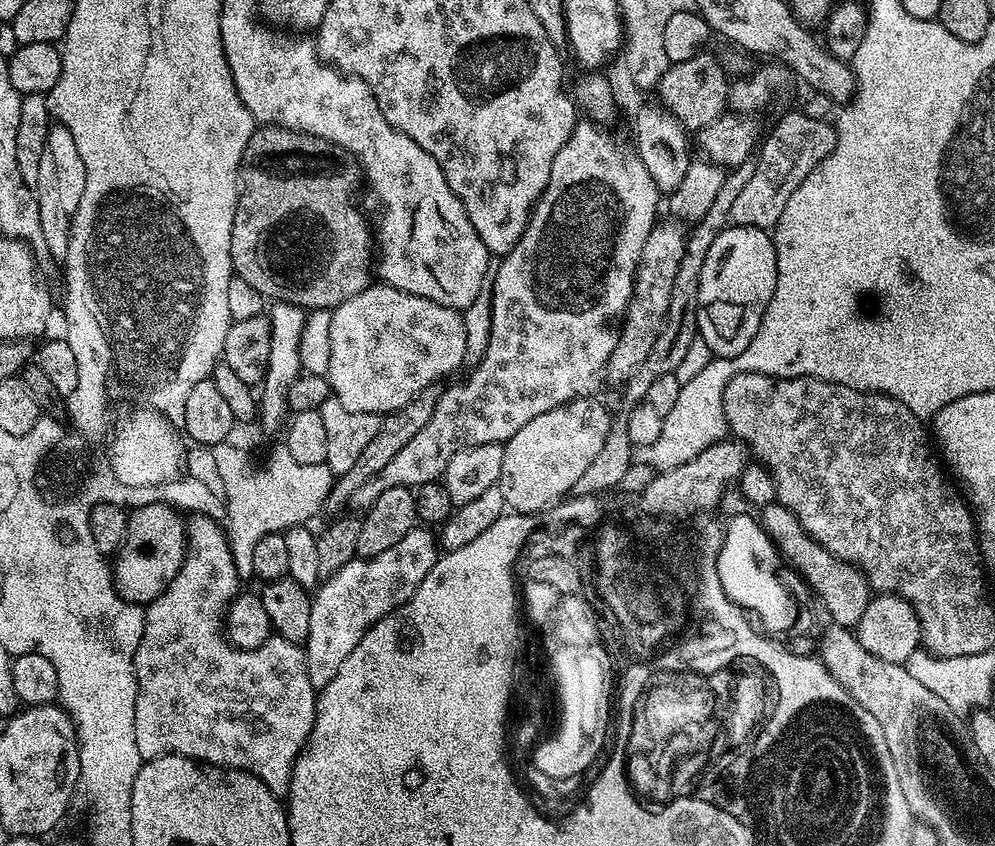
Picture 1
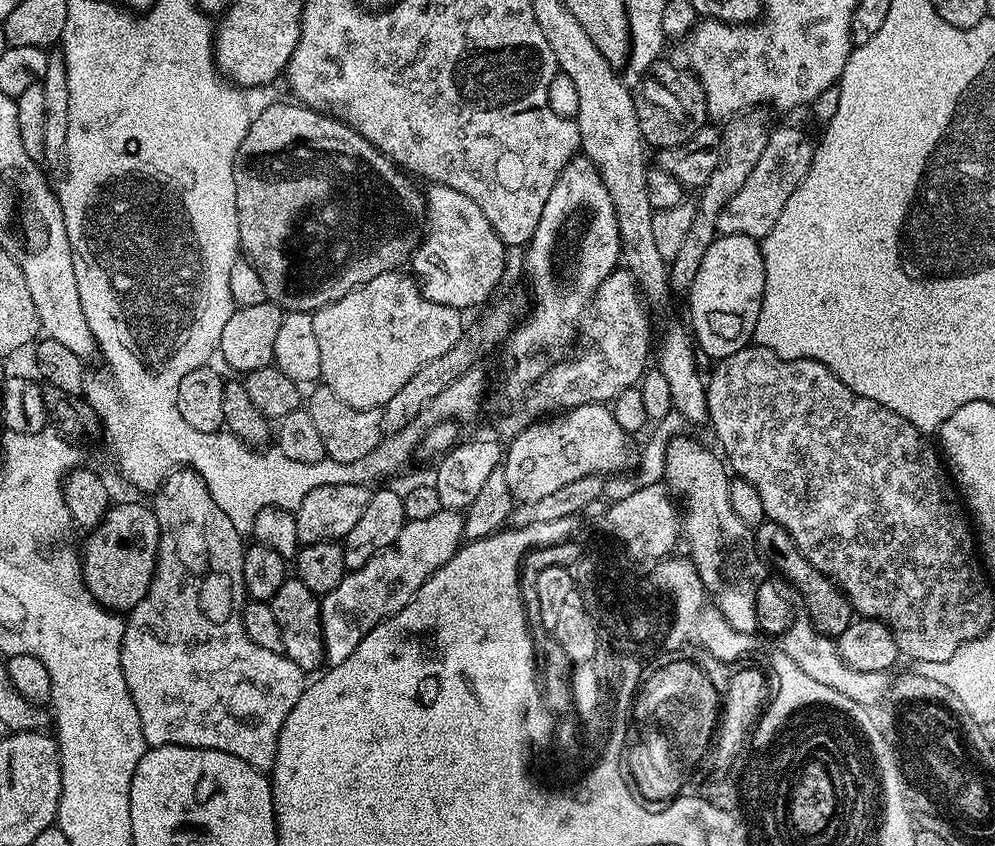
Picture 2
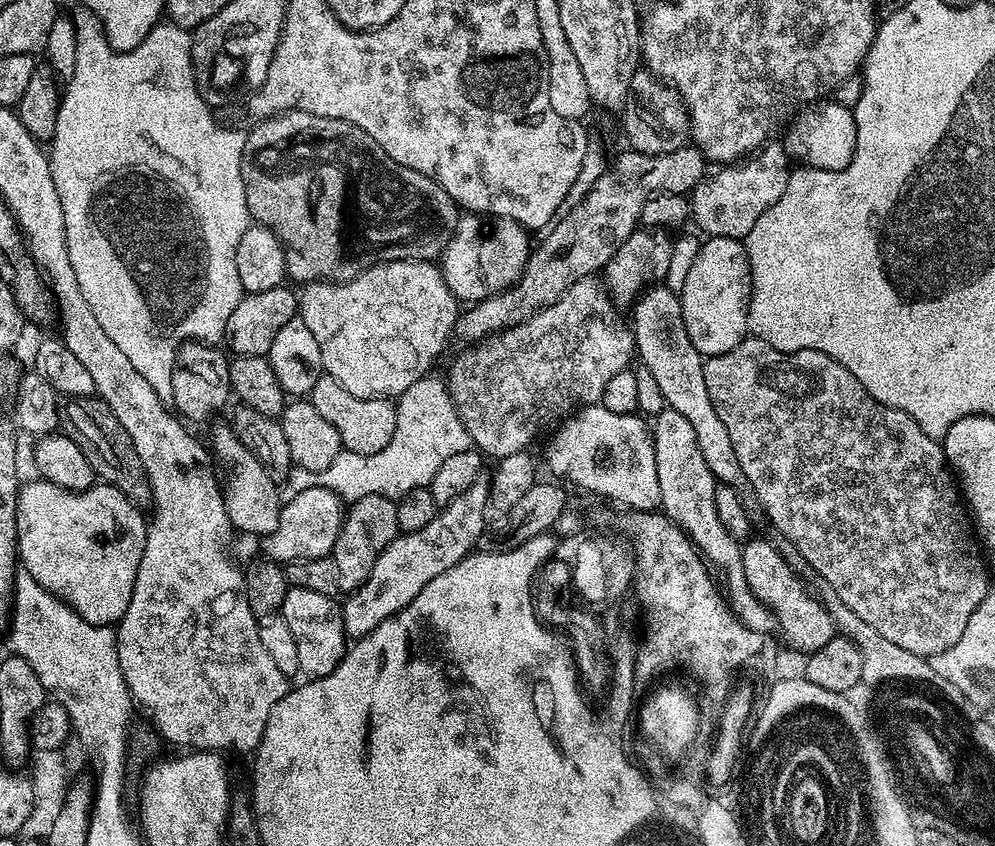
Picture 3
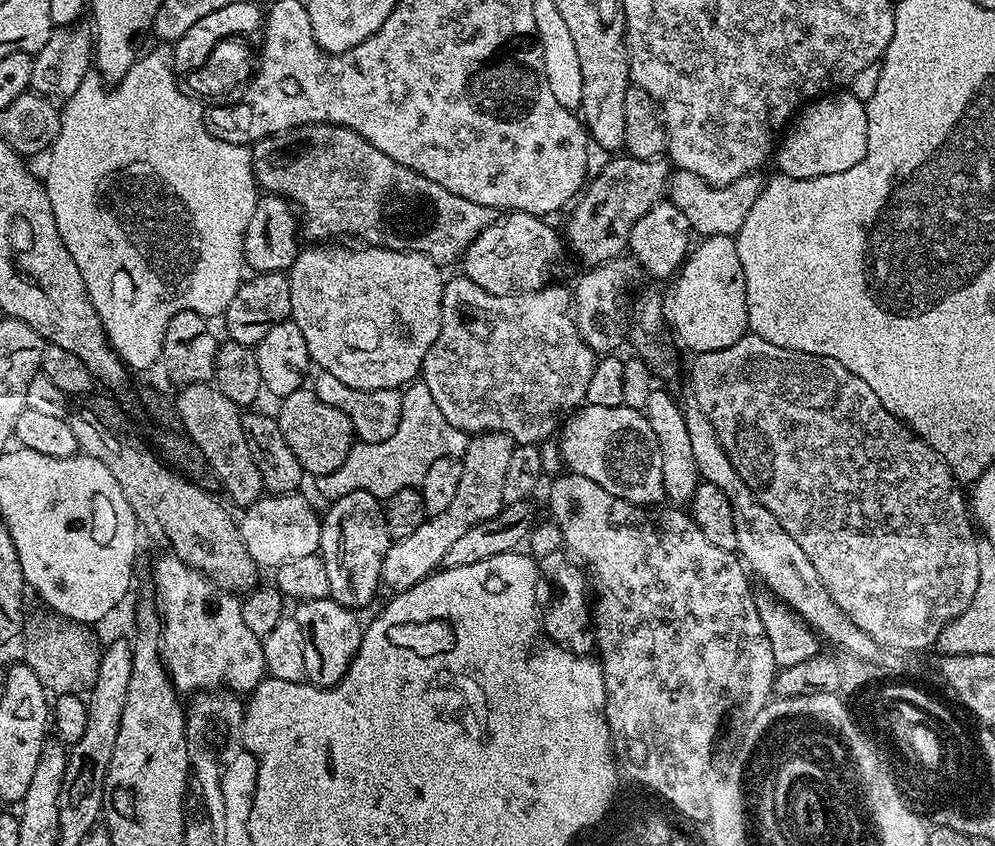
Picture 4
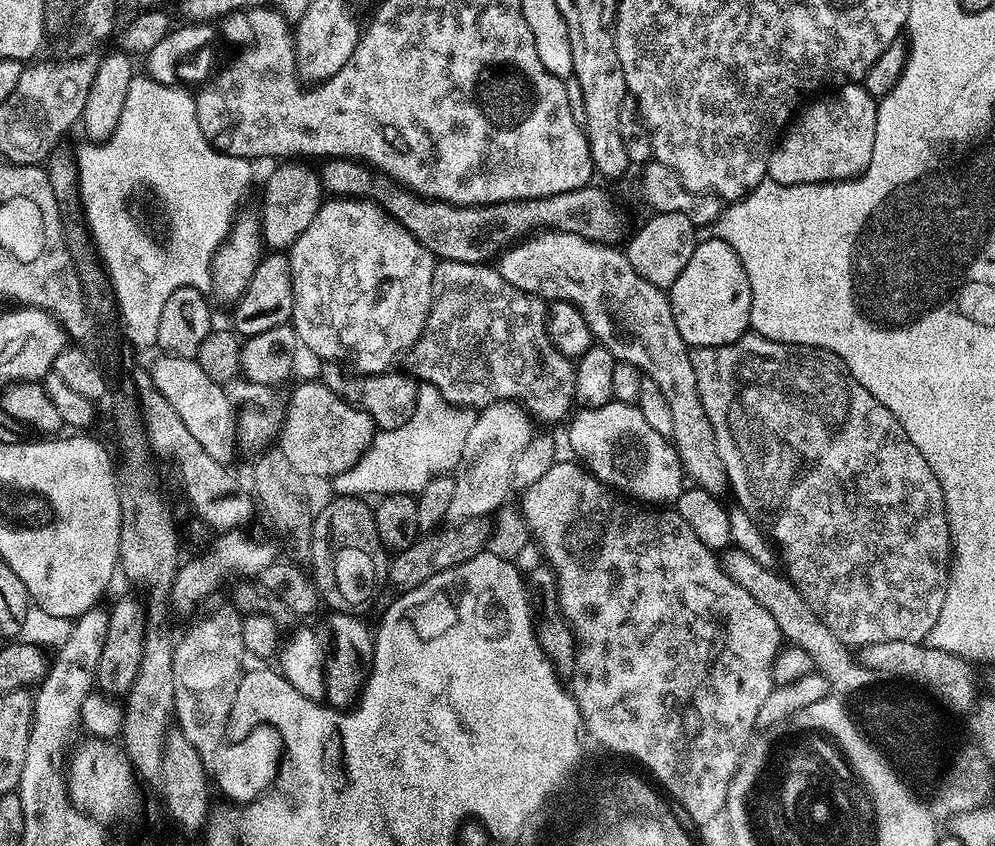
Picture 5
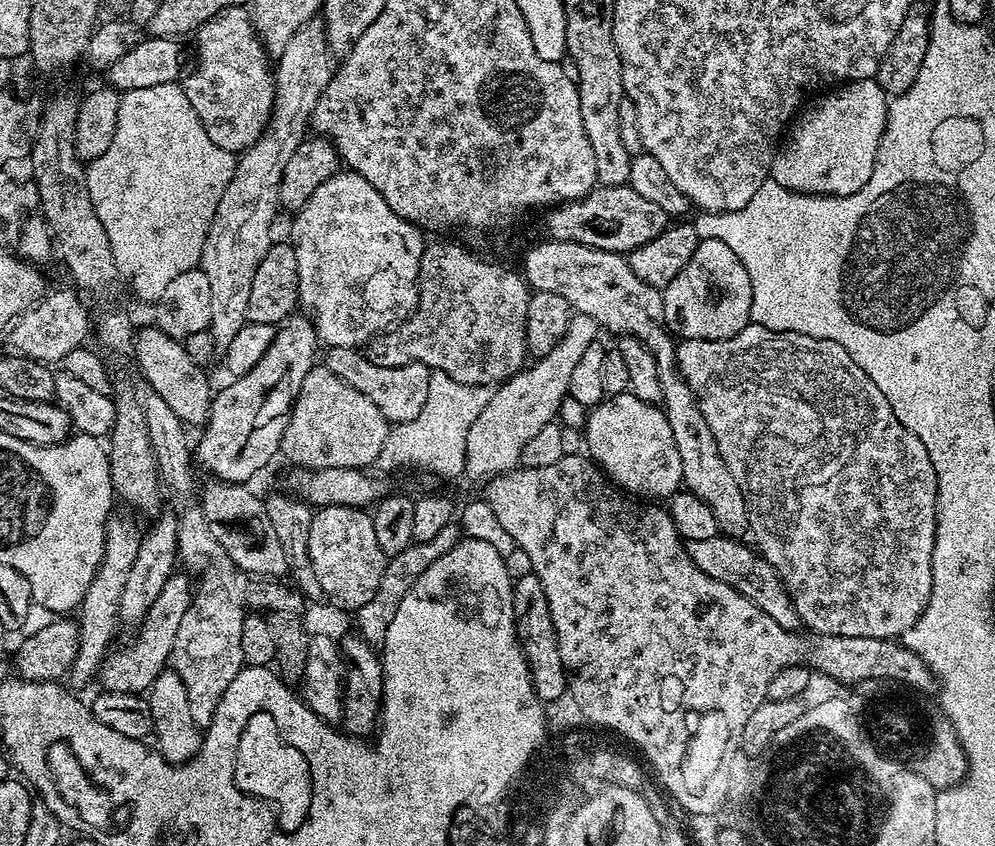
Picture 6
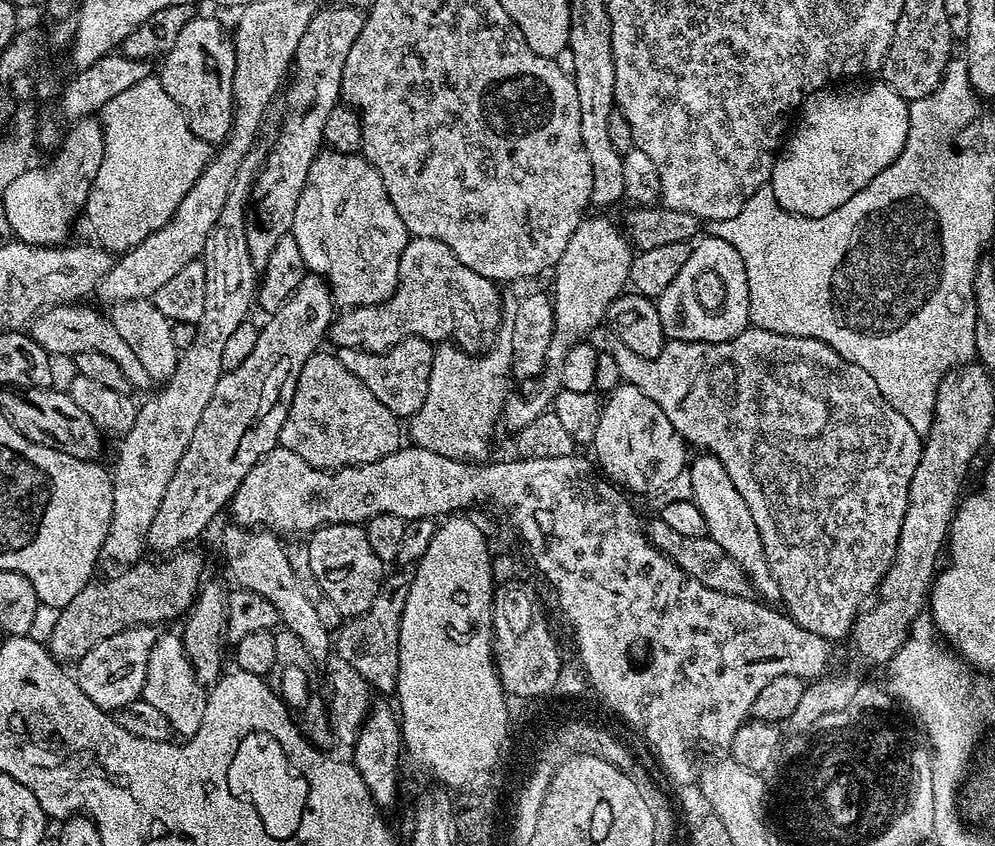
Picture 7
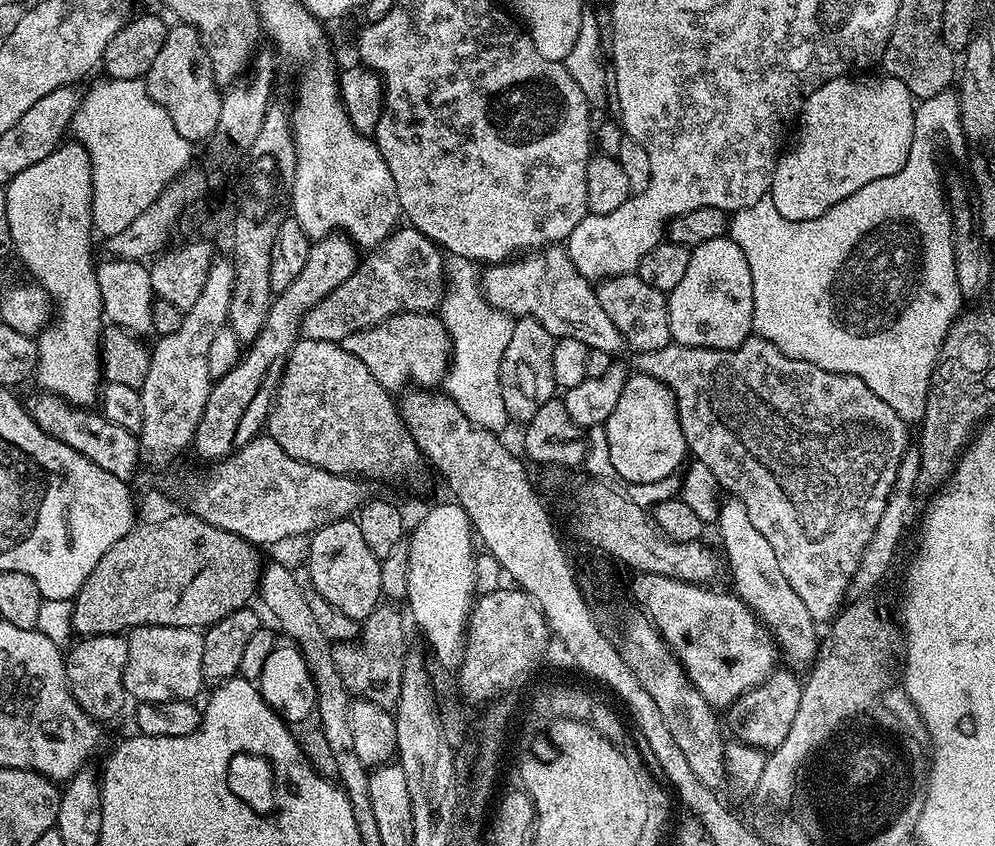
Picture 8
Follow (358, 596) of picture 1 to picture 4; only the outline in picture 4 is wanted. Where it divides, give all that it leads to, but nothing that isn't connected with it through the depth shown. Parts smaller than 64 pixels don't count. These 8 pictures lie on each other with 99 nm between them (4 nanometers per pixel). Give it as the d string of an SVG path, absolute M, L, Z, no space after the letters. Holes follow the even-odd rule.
M481 432L473 435L464 451L462 482L458 482L458 494L454 502L442 514L429 516L410 538L402 538L392 543L384 559L382 574L383 587L392 588L393 593L404 592L410 586L422 582L443 565L446 550L466 534L478 522L494 518L506 506L502 498L502 486L506 482L506 470L510 463L510 454L514 447L512 437L504 432Z

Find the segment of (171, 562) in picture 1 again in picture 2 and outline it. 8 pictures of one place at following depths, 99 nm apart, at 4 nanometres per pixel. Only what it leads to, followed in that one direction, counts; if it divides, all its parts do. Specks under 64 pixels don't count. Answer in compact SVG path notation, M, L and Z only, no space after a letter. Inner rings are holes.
M113 503L104 521L91 529L87 536L88 541L82 547L82 567L90 594L94 594L103 608L111 608L121 614L131 612L142 598L146 598L146 590L150 590L150 582L154 578L160 541L158 518L147 503Z

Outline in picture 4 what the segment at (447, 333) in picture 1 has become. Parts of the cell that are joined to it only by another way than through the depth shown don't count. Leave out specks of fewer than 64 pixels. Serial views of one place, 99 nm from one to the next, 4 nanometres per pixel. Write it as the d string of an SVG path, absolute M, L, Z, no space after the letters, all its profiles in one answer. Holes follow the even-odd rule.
M308 246L301 251L292 263L288 281L290 282L291 319L302 330L306 338L308 352L312 356L312 364L321 372L334 374L338 382L346 382L346 386L357 388L363 392L370 390L386 390L387 388L403 389L413 383L421 375L426 354L438 338L442 326L442 296L444 294L445 273L442 274L441 265L435 264L429 256L420 252L399 252L379 246L359 246L360 248L328 248L332 246Z

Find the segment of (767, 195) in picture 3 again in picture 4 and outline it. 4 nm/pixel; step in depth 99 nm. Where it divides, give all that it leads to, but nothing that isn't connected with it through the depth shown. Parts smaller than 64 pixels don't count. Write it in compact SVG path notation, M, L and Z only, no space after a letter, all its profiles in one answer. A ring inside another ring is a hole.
M676 168L668 181L667 199L671 200L686 218L690 218L690 226L697 237L731 236L740 231L742 222L746 222L746 214L750 214L750 206L758 198L762 187L759 175L743 176L732 184L707 184L698 174L690 174L690 170Z

